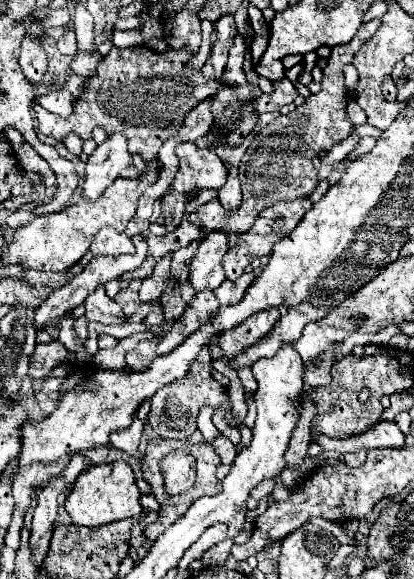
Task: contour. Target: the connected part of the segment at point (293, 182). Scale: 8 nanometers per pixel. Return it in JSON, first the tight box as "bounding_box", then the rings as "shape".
{"bounding_box":[121,19,381,280],"shape":[[[373,19],[369,23],[363,23],[361,29],[355,33],[353,41],[345,45],[335,45],[331,57],[327,59],[327,65],[323,69],[323,81],[321,81],[321,91],[317,95],[311,95],[305,99],[301,107],[295,107],[293,113],[289,115],[279,115],[271,125],[265,125],[249,143],[241,163],[239,163],[239,177],[241,177],[241,189],[243,189],[243,205],[237,211],[225,211],[219,201],[209,201],[205,207],[201,205],[195,213],[185,215],[181,225],[163,237],[153,235],[151,231],[143,231],[143,239],[149,243],[149,253],[143,261],[143,265],[133,271],[121,276],[123,280],[147,279],[157,261],[163,259],[163,255],[173,253],[181,247],[187,247],[195,239],[207,237],[211,231],[221,231],[225,235],[237,233],[243,235],[253,227],[253,221],[259,217],[259,213],[267,207],[271,207],[277,201],[295,201],[299,197],[309,197],[319,179],[317,179],[317,169],[311,163],[313,157],[319,157],[321,151],[329,151],[333,145],[341,143],[347,139],[353,131],[355,125],[347,117],[347,87],[343,83],[343,65],[353,61],[353,55],[361,49],[365,41],[369,41],[379,29],[381,21]]]}

